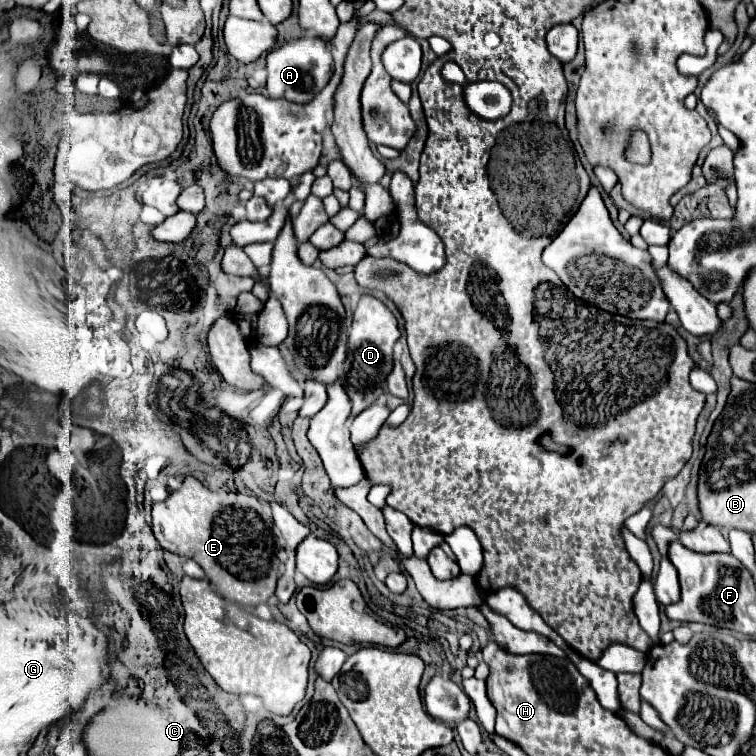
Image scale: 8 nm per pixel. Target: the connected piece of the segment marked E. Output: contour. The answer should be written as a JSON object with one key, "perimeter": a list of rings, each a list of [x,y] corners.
{"perimeter":[[[187,476],[183,486],[171,492],[165,502],[153,504],[151,526],[159,544],[169,552],[195,560],[223,598],[241,606],[257,606],[275,594],[279,566],[275,540],[257,512],[259,506],[255,496],[217,494],[197,478]]]}

